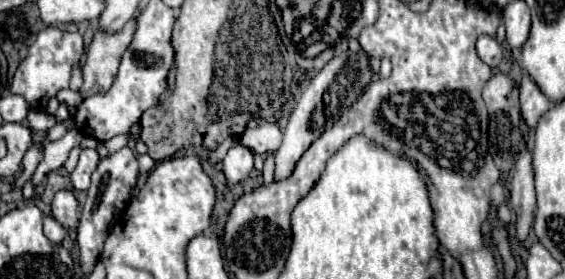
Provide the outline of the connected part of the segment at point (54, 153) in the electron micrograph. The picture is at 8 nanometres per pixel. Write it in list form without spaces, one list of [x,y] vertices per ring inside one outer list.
[[[75,128],[69,130],[61,140],[49,142],[49,144],[45,146],[43,160],[39,162],[39,166],[37,166],[37,170],[35,170],[33,178],[31,178],[33,186],[39,186],[39,184],[43,182],[43,178],[47,176],[47,172],[59,170],[59,168],[65,164],[65,160],[67,160],[67,156],[69,156],[71,148],[75,148],[75,146],[79,146],[79,144],[81,144],[81,134],[79,134]]]

